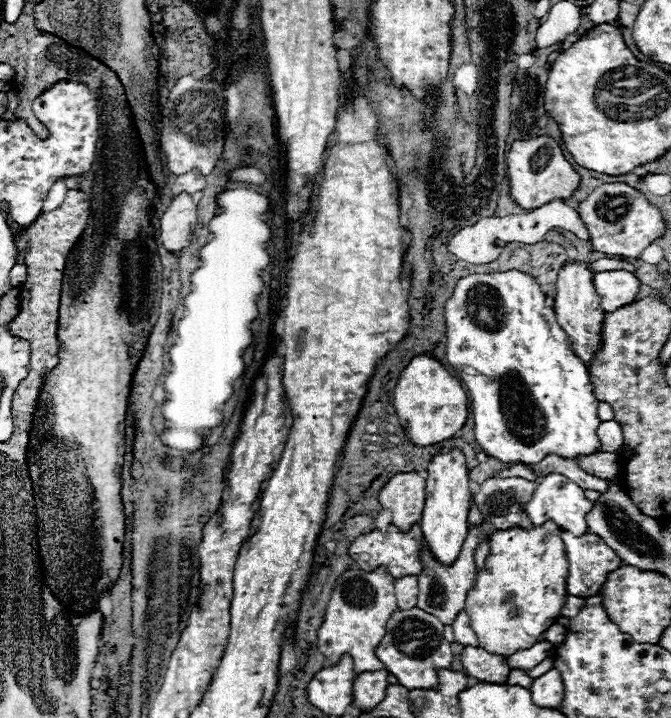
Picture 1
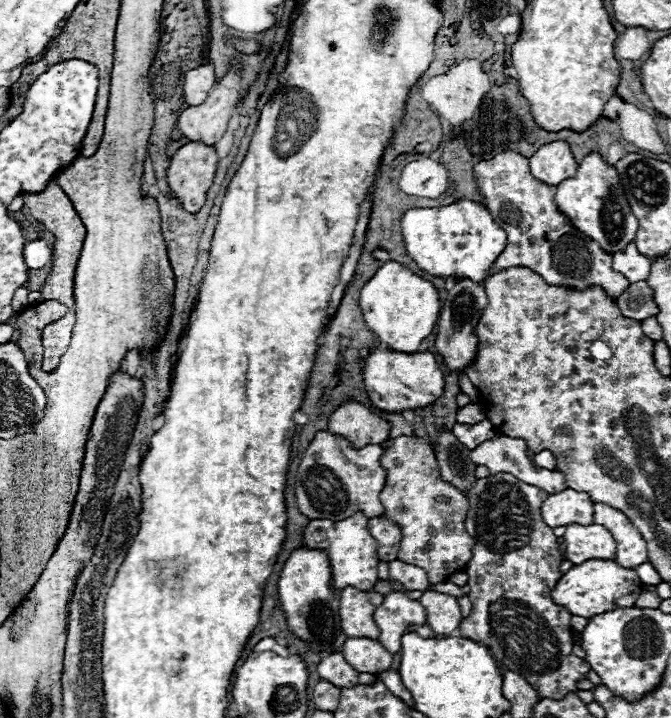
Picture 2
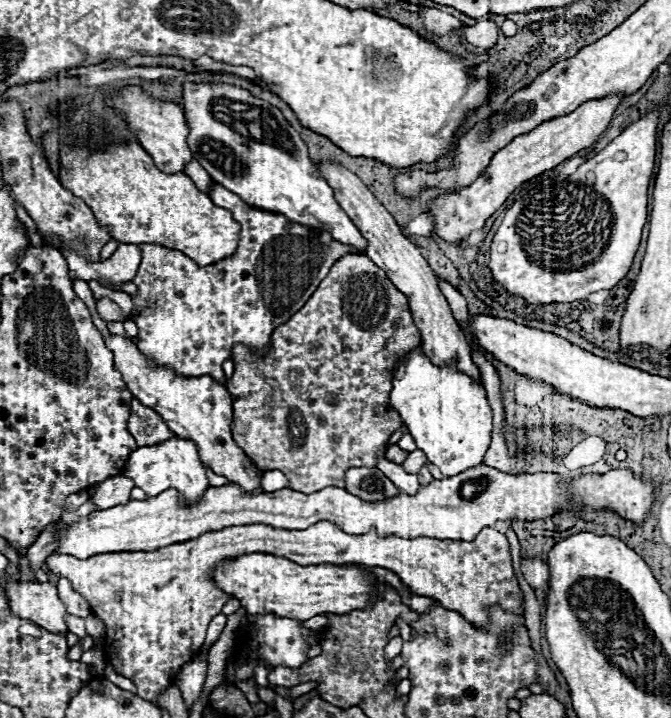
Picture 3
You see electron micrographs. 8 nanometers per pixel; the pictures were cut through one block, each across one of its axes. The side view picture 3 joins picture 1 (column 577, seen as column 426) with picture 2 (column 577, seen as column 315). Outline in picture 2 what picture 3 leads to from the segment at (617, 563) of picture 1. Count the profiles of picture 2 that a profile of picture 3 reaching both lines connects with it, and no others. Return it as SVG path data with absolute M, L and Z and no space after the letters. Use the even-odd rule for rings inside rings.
M572 524L562 538L566 542L566 560L582 564L586 560L614 560L616 542L612 534L600 524Z

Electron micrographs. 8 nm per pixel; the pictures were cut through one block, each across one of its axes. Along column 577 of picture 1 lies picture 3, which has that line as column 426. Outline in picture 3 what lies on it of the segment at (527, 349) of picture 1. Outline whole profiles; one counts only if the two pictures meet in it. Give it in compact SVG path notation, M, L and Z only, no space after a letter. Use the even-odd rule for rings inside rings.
M422 346L398 358L394 370L400 366L404 374L392 378L390 406L400 414L402 424L426 454L428 462L438 466L444 476L456 476L482 464L492 434L492 408L484 386L464 372L458 372L454 364L434 366L430 358L424 356Z

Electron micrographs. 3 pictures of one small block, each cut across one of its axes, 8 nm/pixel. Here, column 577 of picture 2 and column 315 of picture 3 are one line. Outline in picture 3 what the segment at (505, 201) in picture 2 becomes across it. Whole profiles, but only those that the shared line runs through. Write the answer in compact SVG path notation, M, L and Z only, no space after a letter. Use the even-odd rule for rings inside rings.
M214 182L208 190L208 196L216 206L230 210L242 224L236 252L216 264L198 268L178 250L170 250L158 244L140 244L138 248L142 248L142 262L132 280L138 286L138 292L132 294L134 310L130 320L134 320L140 328L138 348L144 354L150 354L156 364L170 366L184 376L212 376L224 384L226 378L222 372L222 362L230 358L230 346L254 344L260 356L266 354L272 330L284 324L294 312L298 312L318 288L320 280L330 272L334 262L338 262L346 254L354 254L354 248L330 240L328 232L306 228L302 224L286 220L286 216L282 214L254 208L246 204L238 194L222 188L222 184Z

